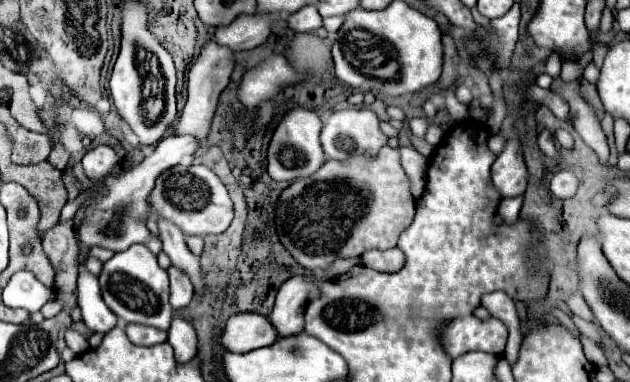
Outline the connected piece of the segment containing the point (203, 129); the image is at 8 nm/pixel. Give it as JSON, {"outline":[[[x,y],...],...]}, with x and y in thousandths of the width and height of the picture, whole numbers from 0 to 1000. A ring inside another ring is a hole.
{"outline":[[[330,105],[321,120],[317,147],[305,162],[305,173],[298,183],[298,267],[292,277],[289,304],[276,319],[273,351],[308,351],[317,372],[327,366],[327,351],[337,325],[337,304],[343,293],[346,251],[362,225],[368,183],[371,183],[371,136],[362,120],[346,120],[340,105]]]}

